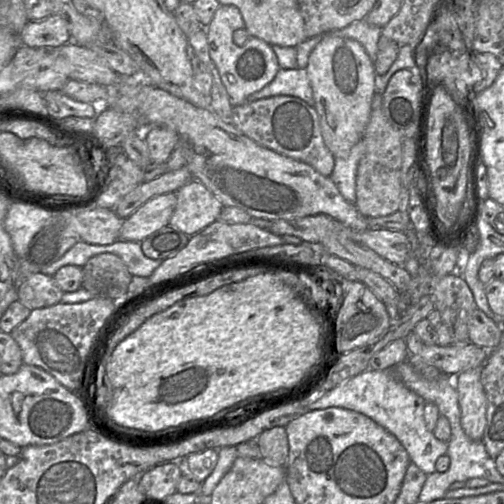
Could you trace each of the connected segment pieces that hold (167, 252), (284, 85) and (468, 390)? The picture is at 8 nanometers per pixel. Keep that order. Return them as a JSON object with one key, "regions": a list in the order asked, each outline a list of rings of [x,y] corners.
{"regions":[[[[167,225],[142,240],[140,246],[146,257],[165,260],[183,249],[190,237]]],[[[279,69],[275,78],[261,90],[251,94],[247,102],[273,96],[293,96],[314,107],[312,87],[306,69]]],[[[482,367],[462,371],[455,376],[461,425],[466,435],[474,441],[482,440],[487,420],[487,397],[481,381]]]]}

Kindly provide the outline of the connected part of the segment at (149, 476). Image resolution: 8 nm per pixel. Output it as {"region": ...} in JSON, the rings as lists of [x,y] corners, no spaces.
{"region":[[[177,457],[170,462],[157,465],[139,476],[138,486],[144,497],[164,500],[175,493],[183,474],[183,458]]]}

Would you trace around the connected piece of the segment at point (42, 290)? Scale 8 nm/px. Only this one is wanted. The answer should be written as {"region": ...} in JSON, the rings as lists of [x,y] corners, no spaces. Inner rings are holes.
{"region":[[[40,272],[26,277],[17,290],[18,301],[30,310],[60,303],[63,294],[53,276]]]}

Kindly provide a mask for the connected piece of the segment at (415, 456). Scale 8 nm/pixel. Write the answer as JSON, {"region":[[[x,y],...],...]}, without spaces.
{"region":[[[392,367],[384,370],[367,369],[332,390],[324,393],[308,407],[308,412],[328,407],[341,407],[364,414],[393,434],[406,449],[412,463],[425,474],[436,471],[439,456],[447,454],[448,443],[438,440],[426,428],[424,407],[426,401],[393,376]]]}

